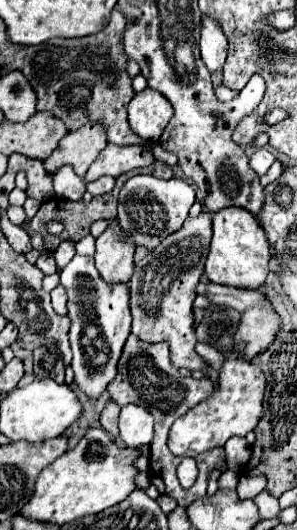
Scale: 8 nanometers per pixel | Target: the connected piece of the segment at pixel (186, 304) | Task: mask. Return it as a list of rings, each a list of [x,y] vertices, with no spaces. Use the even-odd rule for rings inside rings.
[[[200,213],[198,217],[188,217],[184,225],[168,235],[154,251],[150,251],[142,261],[136,263],[136,271],[130,279],[130,309],[132,309],[132,333],[146,343],[166,341],[170,345],[170,357],[176,367],[200,369],[208,375],[208,363],[194,351],[196,345],[196,327],[194,327],[194,311],[192,303],[196,299],[196,285],[200,283],[200,275],[204,273],[204,263],[212,237],[212,217],[208,213]]]

